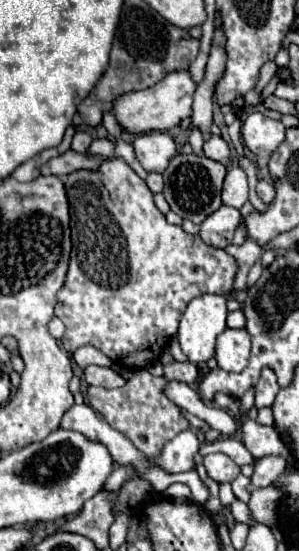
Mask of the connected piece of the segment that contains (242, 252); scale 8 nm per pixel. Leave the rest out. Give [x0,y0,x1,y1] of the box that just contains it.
[226,239,264,293]

